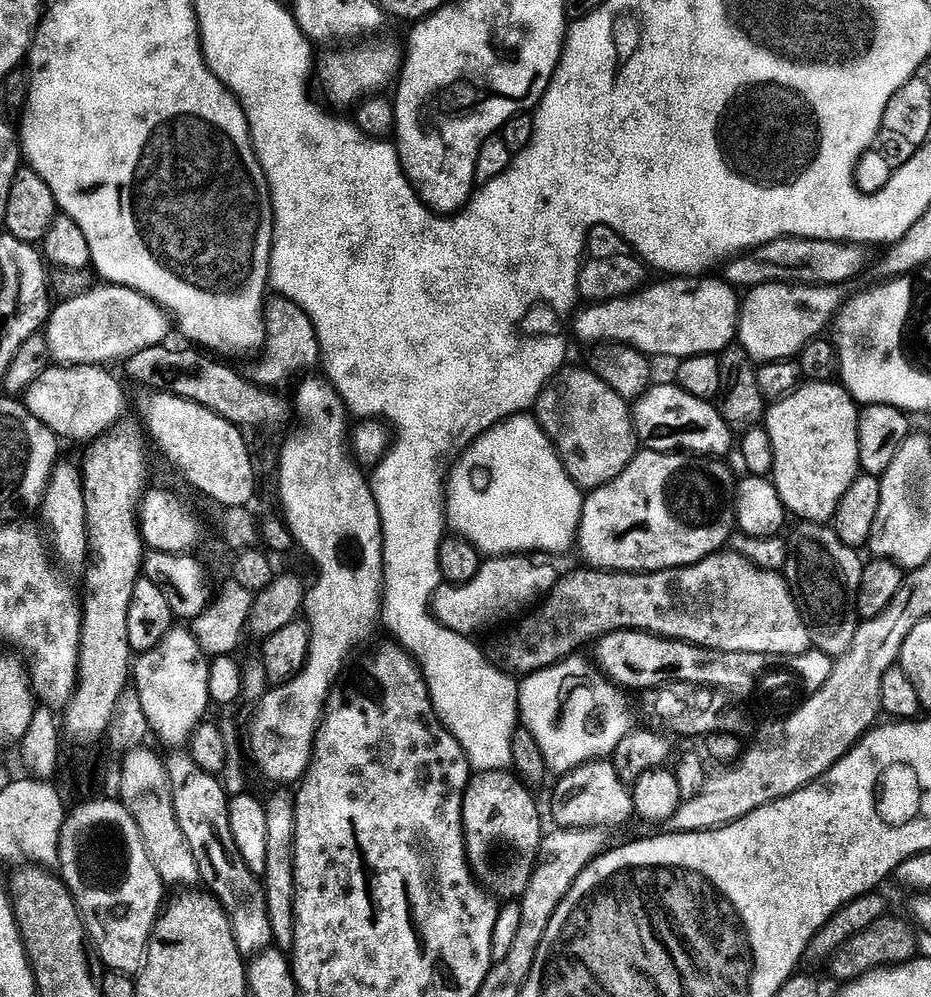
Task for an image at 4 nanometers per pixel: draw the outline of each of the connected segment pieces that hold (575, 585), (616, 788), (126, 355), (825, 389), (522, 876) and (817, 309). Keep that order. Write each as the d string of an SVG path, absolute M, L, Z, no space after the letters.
M713 554L697 564L661 572L583 571L570 576L561 575L539 607L519 621L520 629L509 638L508 649L504 652L508 659L507 667L513 673L541 672L571 657L568 655L582 644L590 644L612 632L649 632L651 636L681 640L719 652L766 654L781 658L806 654L813 647L812 633L792 595L789 581L785 577L783 580L776 572L768 572L772 570L755 566L740 554L726 557Z
M597 758L559 777L552 792L552 816L566 828L594 828L633 819L632 789L625 783L613 761Z
M98 284L98 287L78 294L60 306L55 305L44 328L49 359L61 367L103 367L112 362L125 362L148 348L161 346L167 339L170 320L167 313L155 301L128 287Z
M836 382L801 383L796 391L791 392L786 398L775 401L767 409L762 424L768 429L770 442L774 448L774 464L770 479L775 484L785 509L791 515L793 512L797 516L795 518L797 521L827 525L835 517L842 494L846 494L846 490L862 472L858 458L859 421L860 408L856 401Z
M502 770L473 775L468 781L468 789L464 791L462 806L464 849L468 855L468 867L471 868L481 888L504 902L519 901L530 886L540 857L540 841L546 835L546 827L544 828L543 822L540 821L540 808L526 788L528 786L521 779L514 780L510 775L512 774Z
M763 284L743 297L740 305L738 344L754 362L790 360L817 339L824 327L829 327L842 304L842 296L832 286L797 284Z

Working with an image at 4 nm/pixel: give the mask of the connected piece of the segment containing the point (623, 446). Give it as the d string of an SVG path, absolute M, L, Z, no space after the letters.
M565 367L536 399L534 419L560 453L560 461L576 487L601 488L610 483L636 456L636 423L632 421L629 401L618 398L595 371Z

